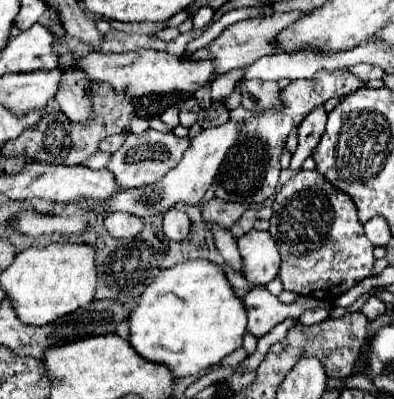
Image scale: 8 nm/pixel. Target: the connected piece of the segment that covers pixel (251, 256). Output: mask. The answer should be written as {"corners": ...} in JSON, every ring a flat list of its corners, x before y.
{"corners":[[251,229,237,239,237,245,241,253,241,263,245,265,243,277,251,285,267,285,271,279,277,277,281,255,269,231]]}

